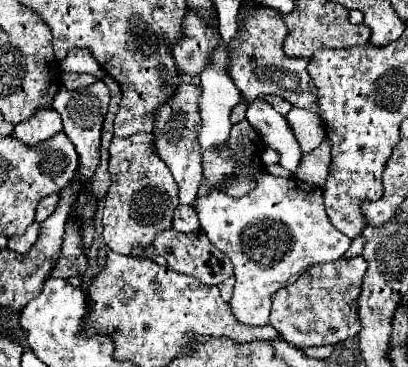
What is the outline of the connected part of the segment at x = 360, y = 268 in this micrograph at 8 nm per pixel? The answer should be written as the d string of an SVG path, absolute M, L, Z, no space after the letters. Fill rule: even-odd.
M363 257L339 259L335 263L321 263L309 267L293 285L279 289L271 297L273 307L269 323L285 341L299 349L341 343L347 337L357 335L361 331L357 301L365 269L367 263Z

